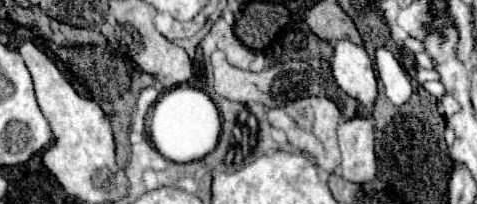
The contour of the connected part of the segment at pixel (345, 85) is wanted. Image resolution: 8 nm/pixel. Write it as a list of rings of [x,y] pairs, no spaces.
[[[337,40],[329,62],[339,88],[371,110],[377,98],[377,78],[365,48],[351,40]]]

